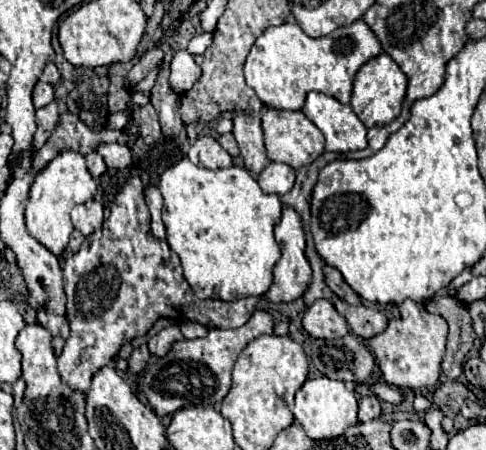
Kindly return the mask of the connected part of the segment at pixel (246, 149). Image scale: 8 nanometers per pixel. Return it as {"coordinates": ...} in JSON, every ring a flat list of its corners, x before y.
{"coordinates":[[245,113,235,115,233,117,233,135,241,149,245,167,255,175,261,173,269,165,269,159,265,155,265,145,263,145,261,119,255,115,245,115]]}

